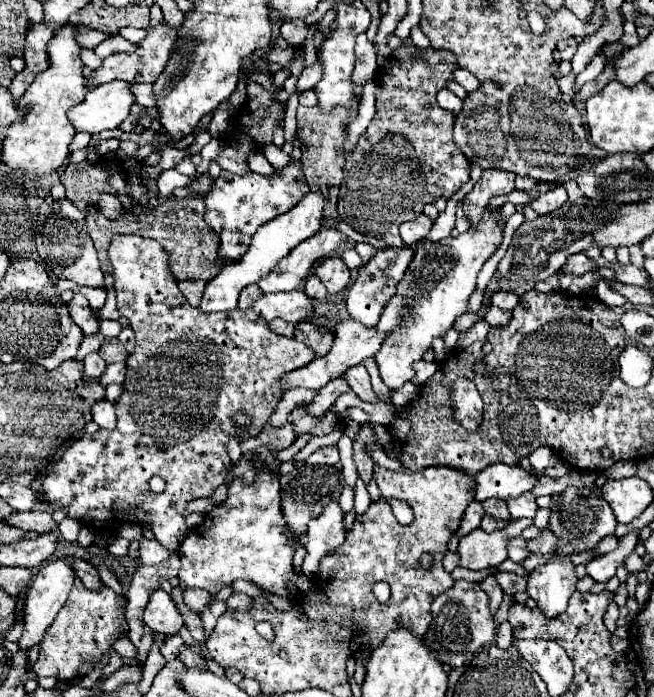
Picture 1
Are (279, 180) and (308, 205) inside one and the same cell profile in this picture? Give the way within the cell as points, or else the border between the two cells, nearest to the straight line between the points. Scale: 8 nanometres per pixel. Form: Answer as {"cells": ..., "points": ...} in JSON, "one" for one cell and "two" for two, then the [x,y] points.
{"cells":"two","points":[[244,255],[249,249],[253,234],[263,224],[268,224],[273,218],[288,212],[312,189]]}

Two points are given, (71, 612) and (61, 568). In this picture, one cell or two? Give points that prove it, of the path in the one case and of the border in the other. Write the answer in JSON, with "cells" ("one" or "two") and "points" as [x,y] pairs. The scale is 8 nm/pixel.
{"cells":"two","points":[[41,644],[55,616],[57,616],[63,604],[67,601],[76,577]]}

